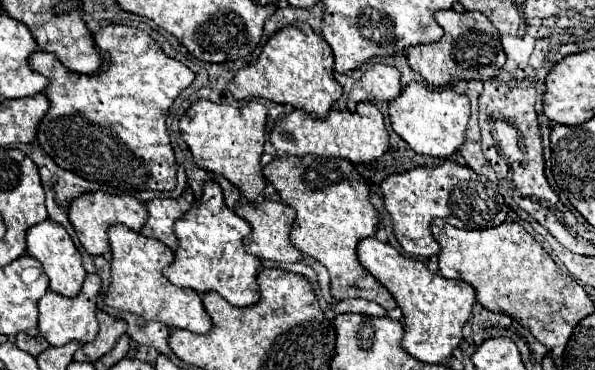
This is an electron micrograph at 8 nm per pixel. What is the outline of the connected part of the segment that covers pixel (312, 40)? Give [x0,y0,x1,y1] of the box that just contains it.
[228,22,342,118]

